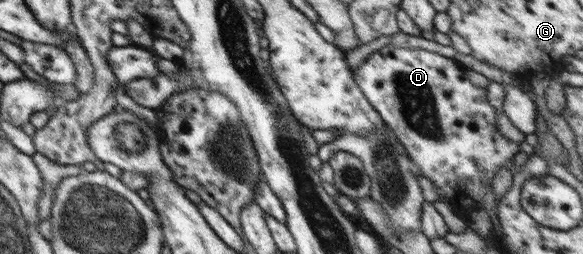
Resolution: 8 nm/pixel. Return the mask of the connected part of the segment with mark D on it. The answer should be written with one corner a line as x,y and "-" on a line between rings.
388,45
372,53
353,71
354,80
369,104
397,136
409,158
417,164
421,175
437,187
438,199
455,203
457,199
473,198
476,208
483,205
488,189
499,168
509,165
524,144
505,139
495,124
503,118
488,103
487,89
477,87
465,74
465,68
456,60
423,49
391,48

